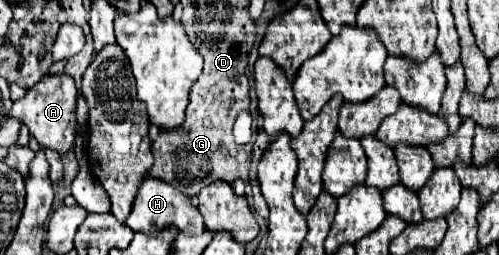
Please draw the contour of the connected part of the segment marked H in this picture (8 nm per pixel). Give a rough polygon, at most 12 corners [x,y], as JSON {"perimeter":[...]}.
{"perimeter":[[157,178],[139,186],[125,224],[155,234],[207,230],[181,190]]}

